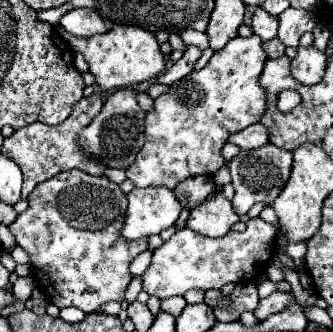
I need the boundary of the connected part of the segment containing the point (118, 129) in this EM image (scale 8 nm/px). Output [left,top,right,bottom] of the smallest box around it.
[80,89,144,167]

